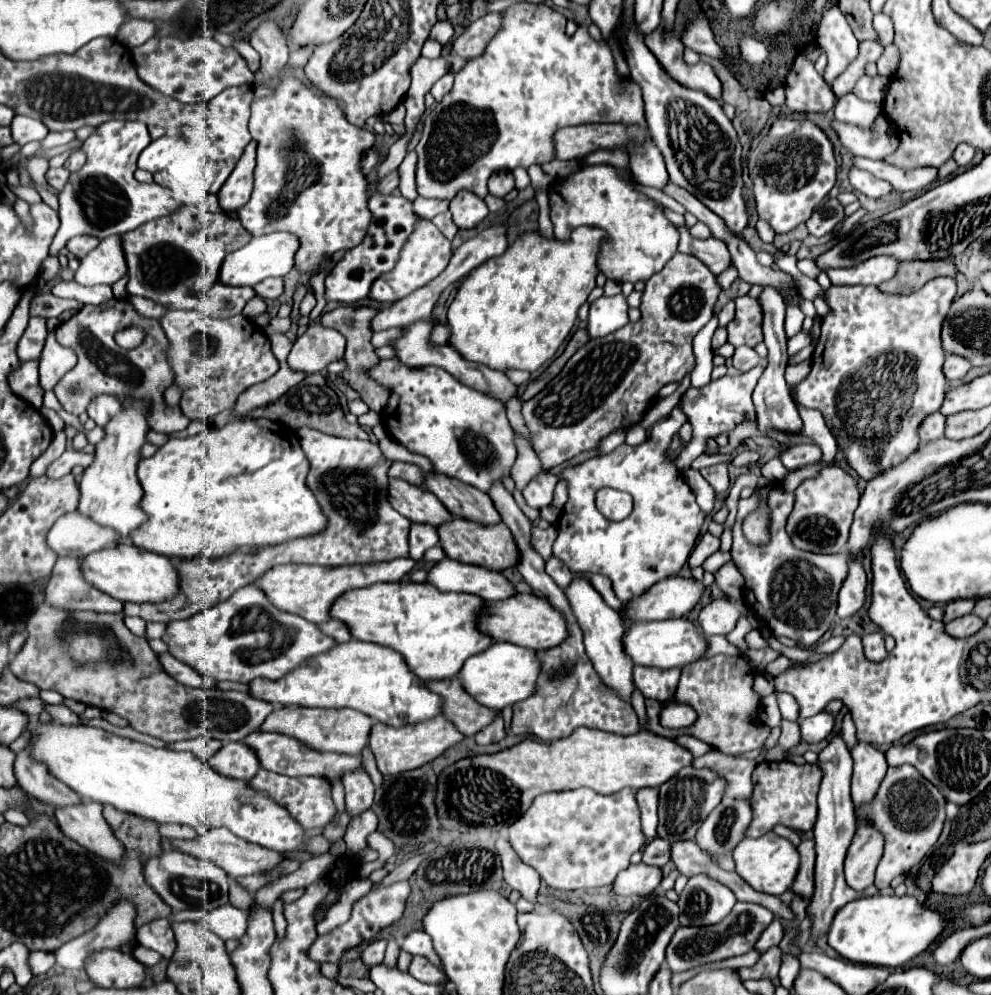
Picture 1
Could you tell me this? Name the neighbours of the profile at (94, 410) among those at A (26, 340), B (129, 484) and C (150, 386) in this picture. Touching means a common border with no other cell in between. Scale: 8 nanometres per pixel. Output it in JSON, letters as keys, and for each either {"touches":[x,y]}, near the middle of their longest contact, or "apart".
{"A":"apart","B":{"touches":[116,414]},"C":{"touches":[101,395]}}

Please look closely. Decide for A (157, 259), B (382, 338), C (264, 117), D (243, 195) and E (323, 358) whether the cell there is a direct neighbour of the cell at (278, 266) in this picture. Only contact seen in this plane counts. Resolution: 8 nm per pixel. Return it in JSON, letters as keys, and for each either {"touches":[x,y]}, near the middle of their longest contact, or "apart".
{"A":{"touches":[228,254]},"B":"apart","C":{"touches":[288,233]},"D":"apart","E":"apart"}

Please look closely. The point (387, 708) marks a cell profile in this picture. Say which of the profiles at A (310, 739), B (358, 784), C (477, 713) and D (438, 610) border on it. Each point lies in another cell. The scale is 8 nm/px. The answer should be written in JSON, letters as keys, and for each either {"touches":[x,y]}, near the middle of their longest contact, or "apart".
{"A":{"touches":[330,708]},"B":"apart","C":{"touches":[438,695]},"D":{"touches":[397,654]}}

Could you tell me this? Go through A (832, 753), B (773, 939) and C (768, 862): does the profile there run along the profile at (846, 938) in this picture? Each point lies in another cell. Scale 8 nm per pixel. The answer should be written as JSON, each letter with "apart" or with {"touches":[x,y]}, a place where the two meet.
{"A":{"touches":[839,909]},"B":"apart","C":"apart"}

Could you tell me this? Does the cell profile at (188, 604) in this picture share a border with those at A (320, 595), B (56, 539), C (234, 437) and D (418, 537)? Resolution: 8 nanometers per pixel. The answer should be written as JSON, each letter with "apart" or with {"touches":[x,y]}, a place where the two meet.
{"A":{"touches":[329,566]},"B":"apart","C":{"touches":[289,539]},"D":{"touches":[407,540]}}

